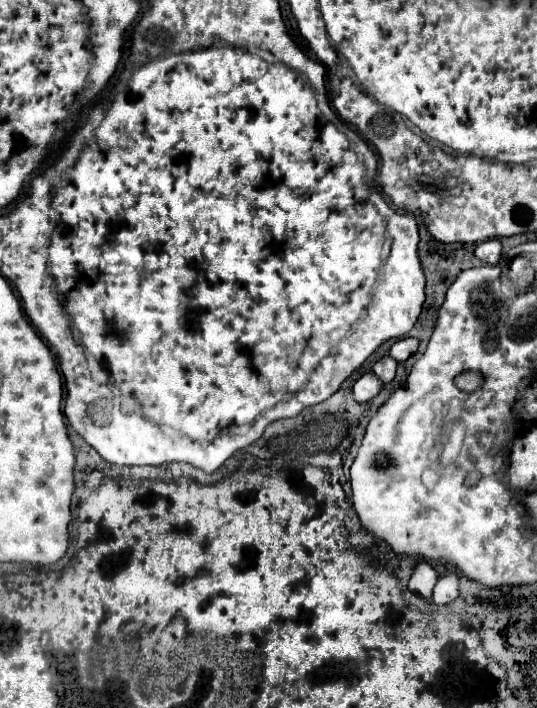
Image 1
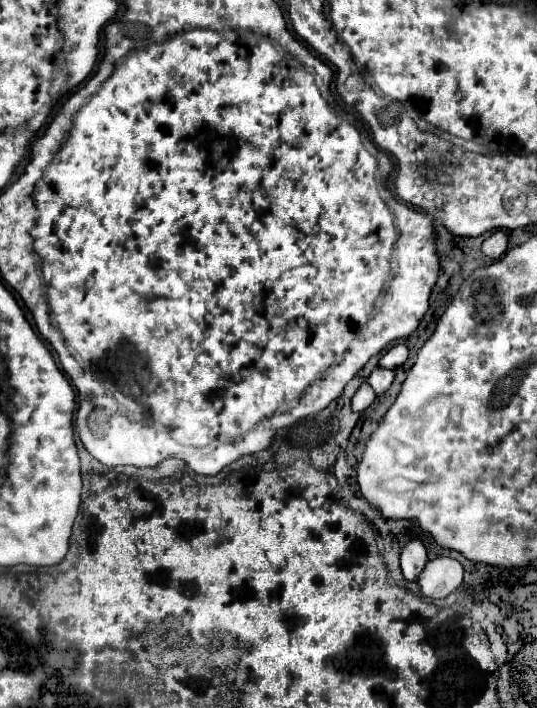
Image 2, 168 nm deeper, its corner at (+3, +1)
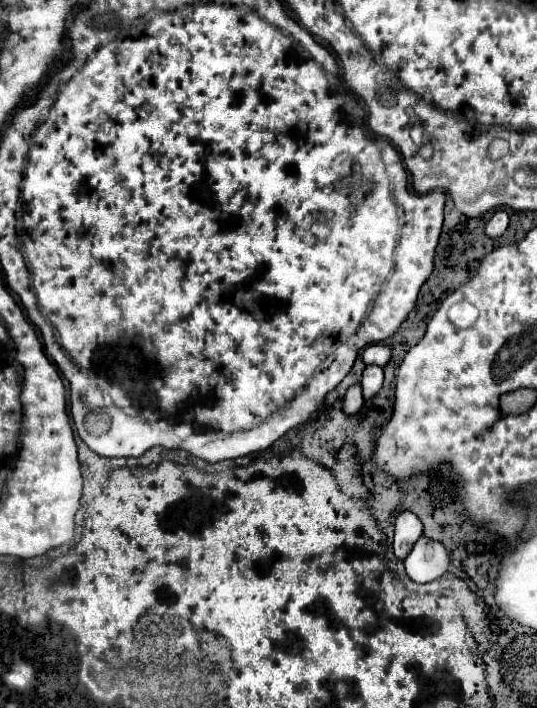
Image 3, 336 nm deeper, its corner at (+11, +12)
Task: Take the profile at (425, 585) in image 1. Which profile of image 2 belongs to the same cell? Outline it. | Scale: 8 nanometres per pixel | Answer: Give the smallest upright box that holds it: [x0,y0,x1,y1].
[401,539,427,581]

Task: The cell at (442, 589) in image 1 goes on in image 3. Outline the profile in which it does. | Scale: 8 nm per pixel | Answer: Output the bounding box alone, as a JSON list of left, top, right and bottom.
[405,536,449,584]

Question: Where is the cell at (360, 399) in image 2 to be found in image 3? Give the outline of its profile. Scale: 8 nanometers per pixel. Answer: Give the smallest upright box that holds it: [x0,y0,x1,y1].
[343,384,363,414]

